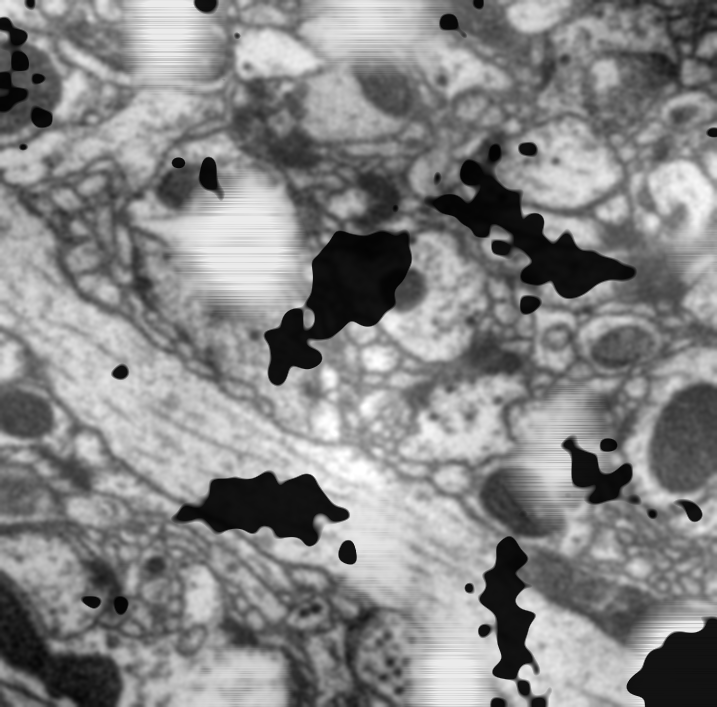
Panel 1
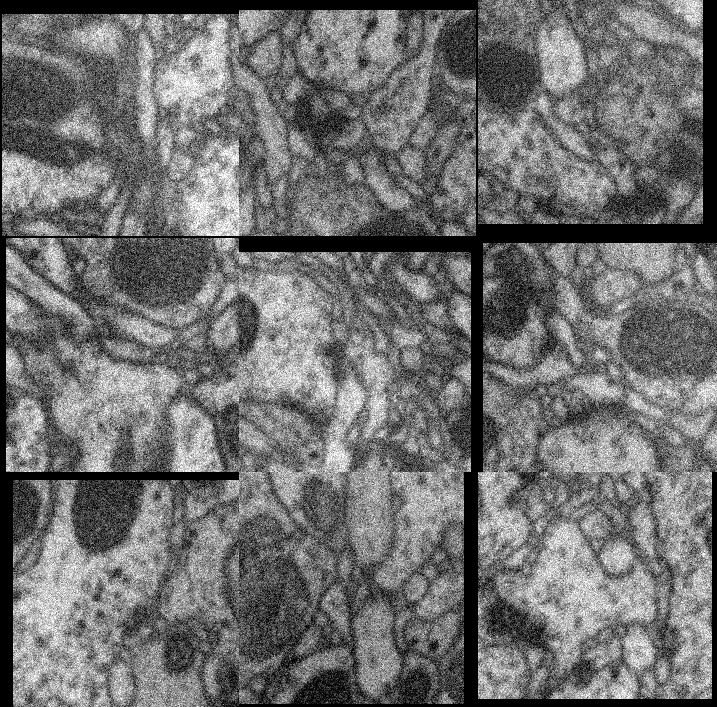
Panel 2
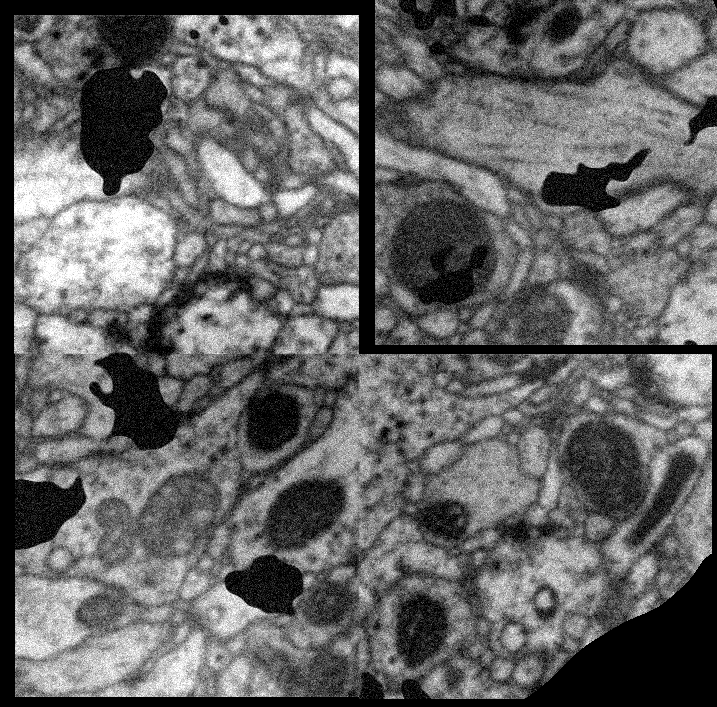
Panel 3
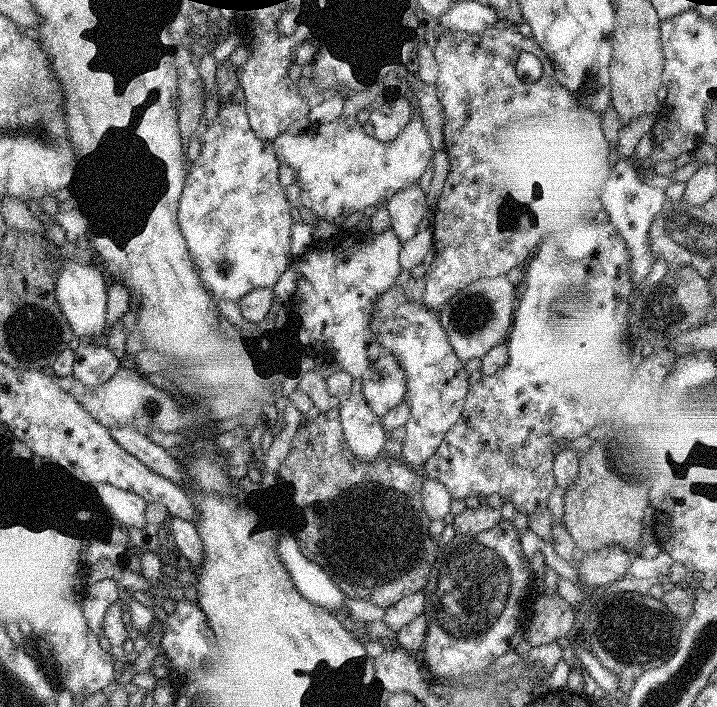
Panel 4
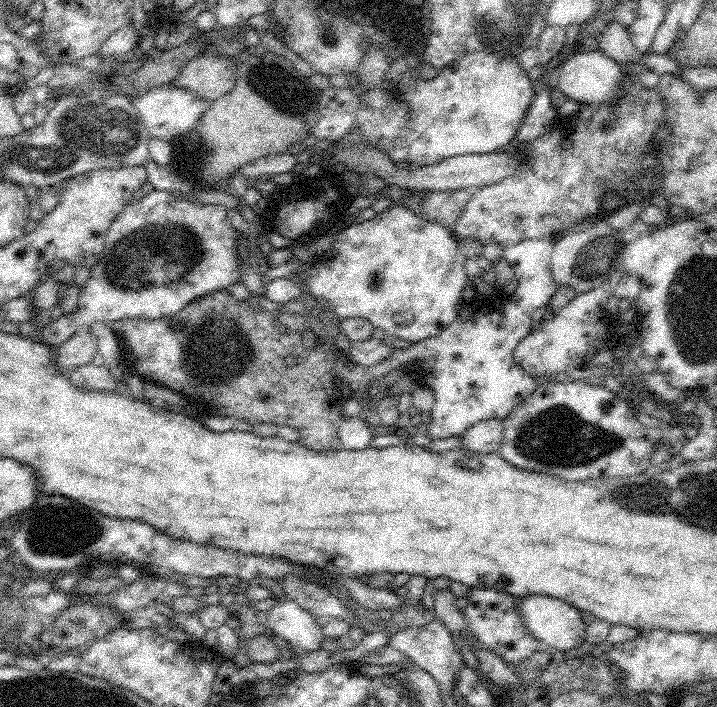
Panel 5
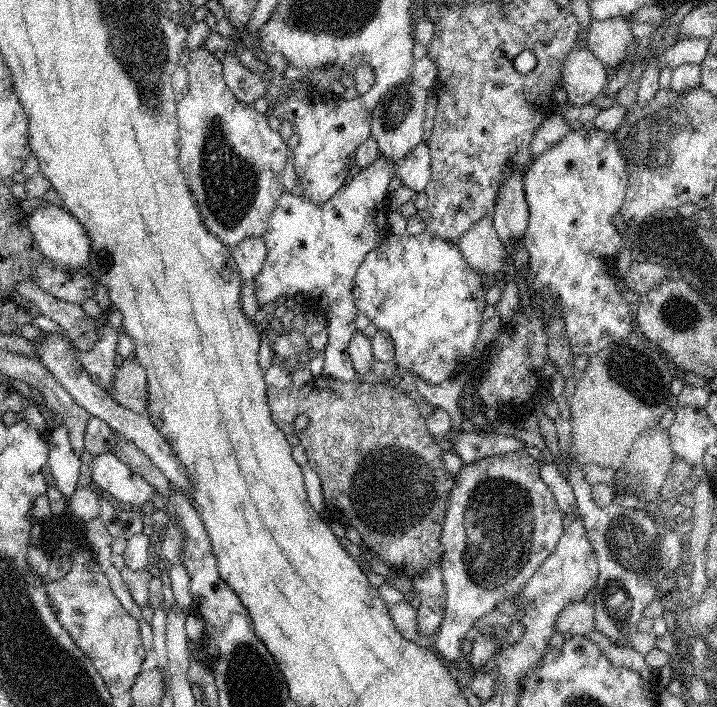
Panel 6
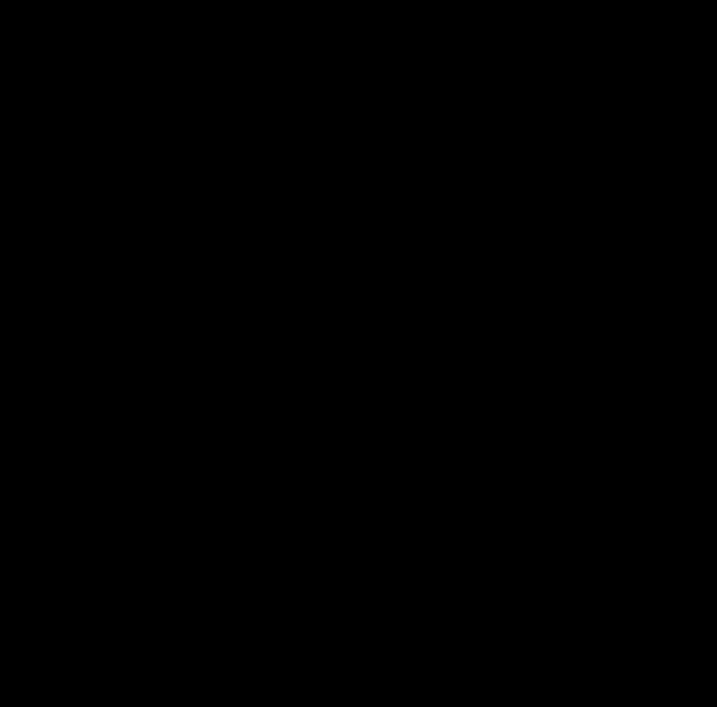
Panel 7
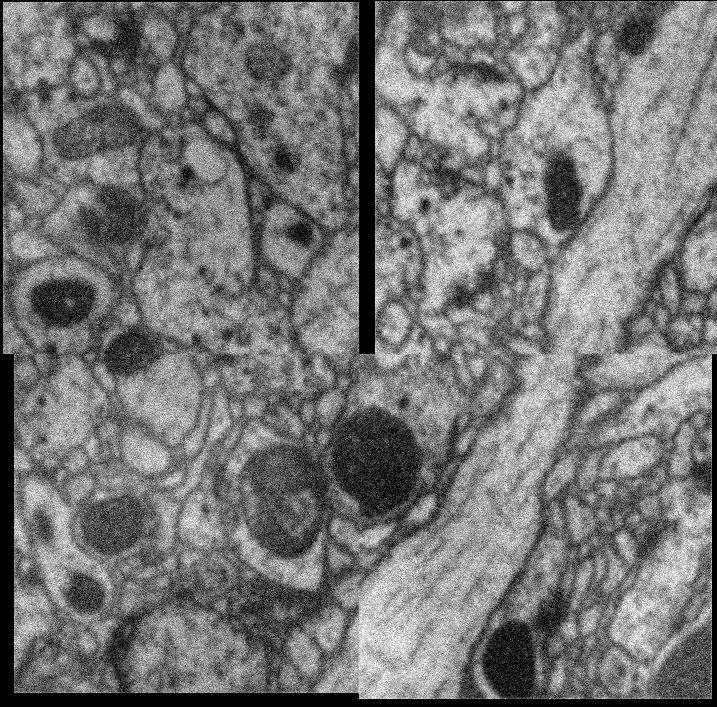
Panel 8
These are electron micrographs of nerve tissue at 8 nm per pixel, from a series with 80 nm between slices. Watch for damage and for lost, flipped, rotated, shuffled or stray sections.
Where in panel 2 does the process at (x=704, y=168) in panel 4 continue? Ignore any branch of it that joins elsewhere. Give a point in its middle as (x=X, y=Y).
(x=444, y=592)

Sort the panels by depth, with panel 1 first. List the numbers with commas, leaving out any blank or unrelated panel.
1, 5, 6, 8, 4, 3, 2

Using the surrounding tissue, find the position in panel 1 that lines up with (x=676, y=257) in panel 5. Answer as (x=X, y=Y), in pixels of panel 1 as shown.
(x=689, y=376)

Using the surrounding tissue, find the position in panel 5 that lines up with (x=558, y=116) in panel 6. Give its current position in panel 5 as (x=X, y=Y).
(x=545, y=105)

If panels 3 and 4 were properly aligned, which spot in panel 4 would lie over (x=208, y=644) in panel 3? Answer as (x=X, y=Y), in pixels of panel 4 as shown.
(x=659, y=179)

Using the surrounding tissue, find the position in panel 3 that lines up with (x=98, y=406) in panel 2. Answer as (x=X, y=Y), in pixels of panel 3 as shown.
(x=552, y=135)

